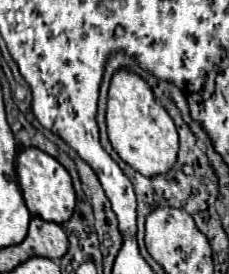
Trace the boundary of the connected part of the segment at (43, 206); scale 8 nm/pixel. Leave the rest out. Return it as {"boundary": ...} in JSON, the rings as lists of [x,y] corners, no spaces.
{"boundary":[[[24,148],[16,156],[16,174],[24,202],[32,216],[40,216],[58,224],[64,224],[70,218],[76,206],[76,194],[72,188],[70,174],[56,158],[42,152],[40,148]]]}

